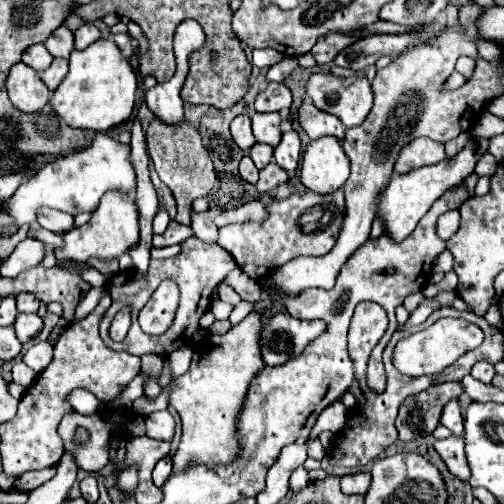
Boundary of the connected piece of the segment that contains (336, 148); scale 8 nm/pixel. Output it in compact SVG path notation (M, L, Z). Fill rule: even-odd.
M320 137L310 141L304 151L300 181L308 191L326 195L344 185L350 175L350 163L336 137Z

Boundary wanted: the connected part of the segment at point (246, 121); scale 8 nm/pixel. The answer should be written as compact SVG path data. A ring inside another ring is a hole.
M238 115L238 117L232 121L230 131L232 131L232 137L234 137L234 141L238 143L238 147L244 149L244 151L248 151L248 149L256 143L256 137L254 137L254 133L252 133L250 117L248 117L248 115Z

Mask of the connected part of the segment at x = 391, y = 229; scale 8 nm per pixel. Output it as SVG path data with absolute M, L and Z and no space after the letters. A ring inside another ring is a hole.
M470 137L468 143L464 145L462 151L458 151L452 159L444 159L436 165L430 167L420 167L414 169L406 175L392 175L388 187L382 191L380 195L380 203L378 203L378 215L380 219L384 219L384 231L394 239L394 241L402 241L406 239L416 223L426 215L426 211L432 207L432 203L448 189L452 189L454 185L464 183L464 179L468 177L468 173L474 173L474 167L478 163L478 159L488 151L488 139L484 137Z

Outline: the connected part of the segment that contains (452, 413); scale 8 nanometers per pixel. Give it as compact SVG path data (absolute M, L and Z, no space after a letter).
M450 399L442 411L442 425L446 425L454 435L462 435L464 433L464 419L462 419L462 409L460 409L460 401L458 399Z

